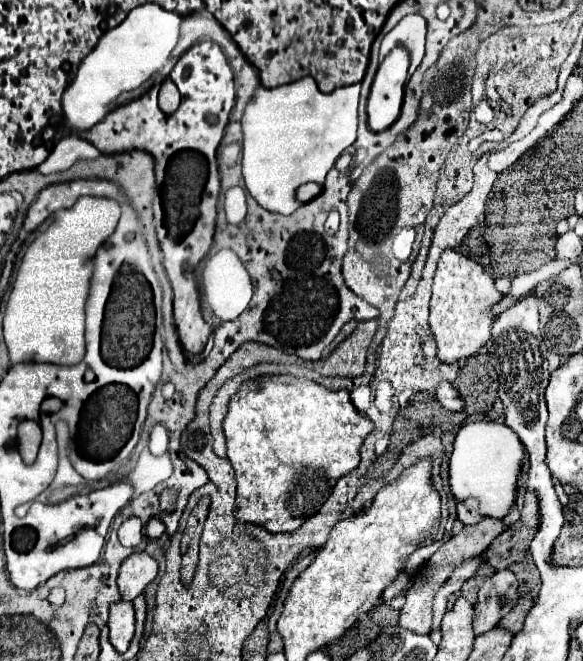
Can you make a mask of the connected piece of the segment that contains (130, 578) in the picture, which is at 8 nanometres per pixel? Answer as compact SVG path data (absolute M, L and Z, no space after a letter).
M133 552L125 558L117 576L117 586L123 600L135 600L145 586L155 580L157 568L157 562L147 552Z

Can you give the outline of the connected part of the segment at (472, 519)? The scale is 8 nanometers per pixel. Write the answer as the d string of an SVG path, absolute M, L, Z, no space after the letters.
M461 502L461 504L457 504L457 518L463 524L477 524L481 520L479 514L475 514L475 502Z

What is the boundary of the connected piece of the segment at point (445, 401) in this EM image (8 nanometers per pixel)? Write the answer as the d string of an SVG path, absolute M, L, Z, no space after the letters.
M441 382L437 392L435 392L437 400L441 402L441 406L445 410L451 410L451 412L459 412L463 408L463 400L459 398L459 392L449 384L449 382Z

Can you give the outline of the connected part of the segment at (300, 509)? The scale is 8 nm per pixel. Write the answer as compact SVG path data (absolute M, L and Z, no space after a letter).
M285 374L245 382L229 400L223 430L227 438L227 458L237 474L235 518L259 524L269 532L293 532L319 512L335 482L357 468L359 446L373 430L373 422L353 406L349 390L329 390L313 380Z

